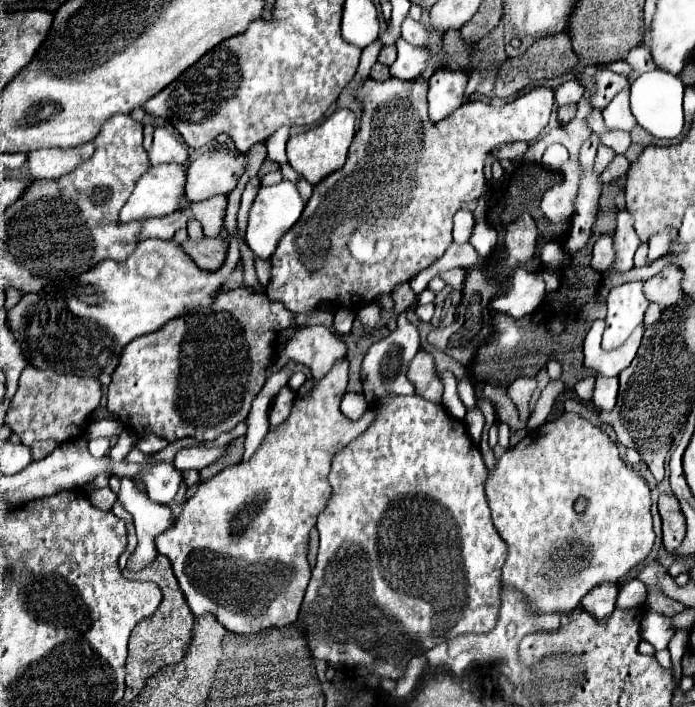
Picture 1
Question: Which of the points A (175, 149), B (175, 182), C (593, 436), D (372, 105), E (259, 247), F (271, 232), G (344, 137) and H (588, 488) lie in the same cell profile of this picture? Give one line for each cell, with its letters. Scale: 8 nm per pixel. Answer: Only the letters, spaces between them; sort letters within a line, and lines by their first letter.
A
B
C H
D
E F
G

